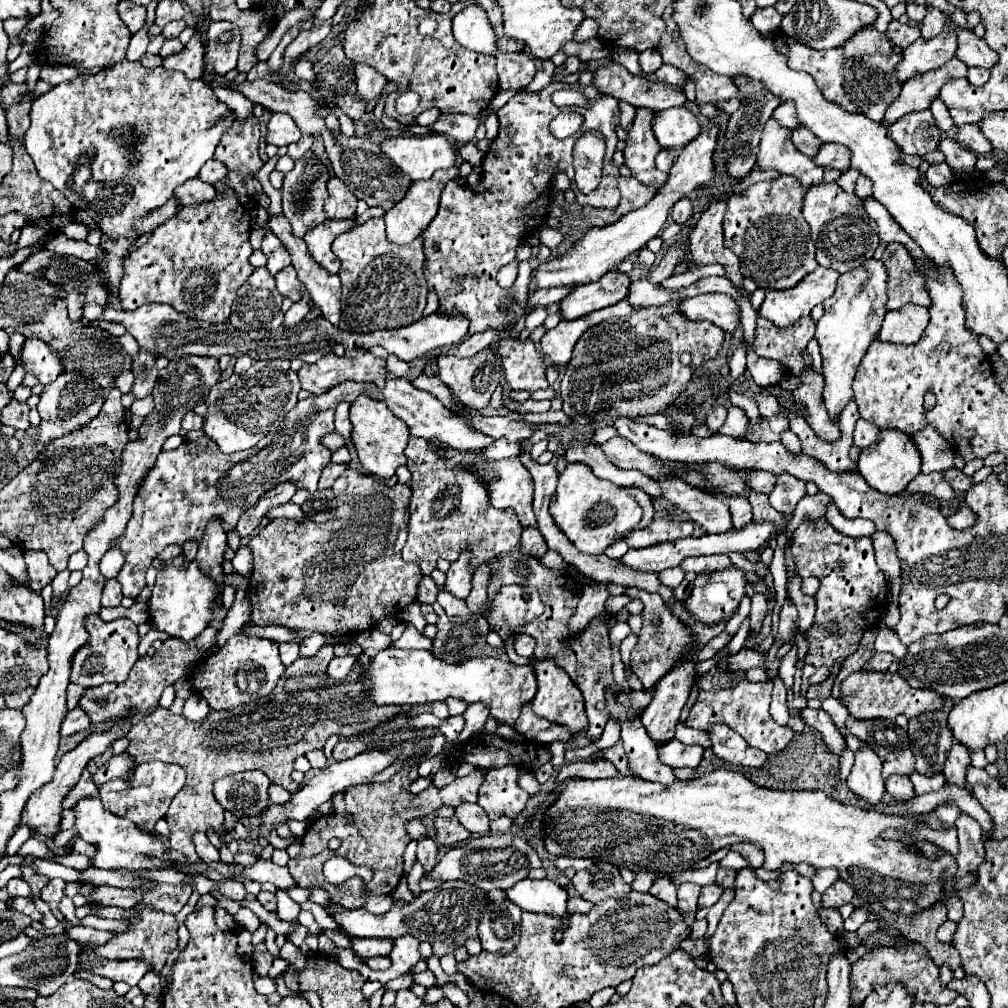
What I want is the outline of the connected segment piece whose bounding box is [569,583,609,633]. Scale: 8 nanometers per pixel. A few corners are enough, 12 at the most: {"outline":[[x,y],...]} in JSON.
{"outline":[[609,583],[585,585],[583,597],[569,619],[579,633],[605,611]]}

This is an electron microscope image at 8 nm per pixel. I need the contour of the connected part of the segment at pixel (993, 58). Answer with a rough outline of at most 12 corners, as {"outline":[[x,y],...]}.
{"outline":[[951,19],[945,29],[957,33],[955,55],[969,67],[993,69],[999,55],[973,31]]}

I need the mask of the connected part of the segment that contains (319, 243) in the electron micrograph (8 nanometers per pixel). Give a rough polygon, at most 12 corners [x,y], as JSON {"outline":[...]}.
{"outline":[[355,219],[323,221],[305,235],[307,249],[329,273],[339,271],[331,251],[337,235],[355,227]]}

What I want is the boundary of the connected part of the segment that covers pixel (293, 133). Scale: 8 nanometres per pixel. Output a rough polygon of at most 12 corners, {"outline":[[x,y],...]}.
{"outline":[[285,113],[271,115],[267,143],[299,141],[301,131]]}

